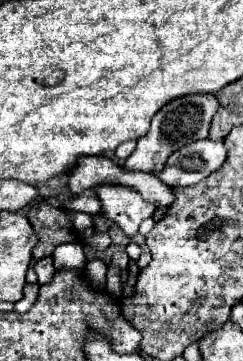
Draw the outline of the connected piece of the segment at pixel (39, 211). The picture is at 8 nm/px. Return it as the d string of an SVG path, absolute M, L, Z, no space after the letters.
M34 204L28 210L28 220L32 222L36 234L40 236L32 254L34 260L52 256L54 248L66 242L74 242L76 230L70 220L70 214L62 208L52 208L50 204Z

